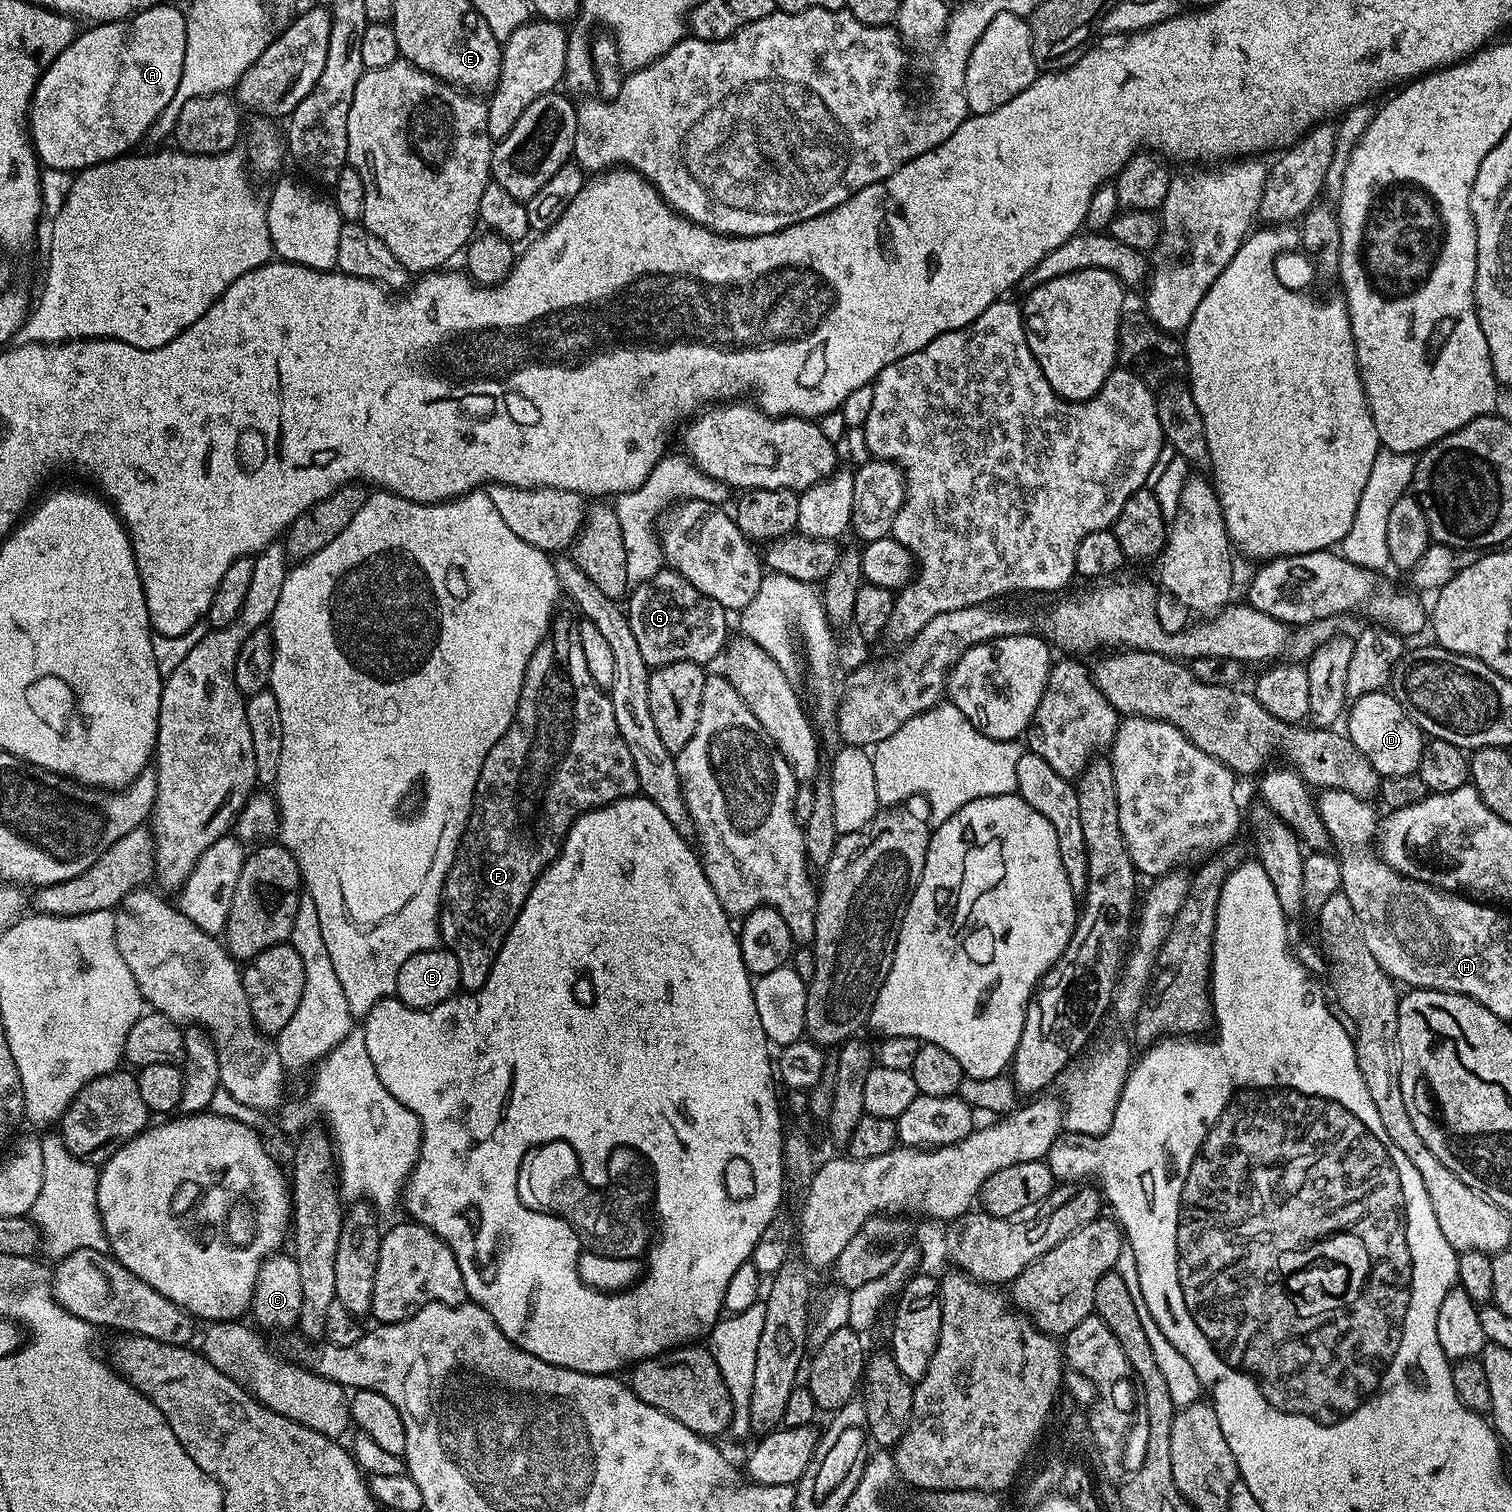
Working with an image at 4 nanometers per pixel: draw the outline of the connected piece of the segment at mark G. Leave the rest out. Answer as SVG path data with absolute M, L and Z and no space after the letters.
M668 566L661 568L654 578L639 581L631 589L626 611L630 630L649 669L661 668L670 662L711 665L711 660L725 651L730 640L729 613L724 607L714 602L714 598L702 594L702 590L690 586L682 574L673 572Z

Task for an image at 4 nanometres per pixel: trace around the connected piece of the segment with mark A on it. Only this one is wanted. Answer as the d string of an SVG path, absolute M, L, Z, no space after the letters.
M153 2L148 8L141 8L139 12L125 18L122 20L105 20L103 22L93 23L91 26L85 27L88 28L79 33L76 39L70 42L70 46L66 46L66 50L62 50L62 54L58 54L58 58L54 58L54 62L51 64L47 70L44 71L40 76L40 81L36 83L36 89L34 90L34 94L32 95L32 104L28 108L28 135L32 137L32 148L36 152L36 159L40 161L41 165L45 169L48 168L57 168L60 172L68 172L67 174L75 173L77 170L82 168L89 168L90 166L94 166L95 164L101 164L102 162L106 162L107 160L114 160L118 156L123 156L125 154L131 153L133 151L132 148L136 143L139 142L140 139L143 138L144 135L147 134L148 131L152 128L152 123L155 122L156 119L159 118L160 115L163 114L164 111L167 110L168 107L171 109L173 107L172 99L176 96L176 91L180 88L180 79L184 76L184 68L186 69L186 65L188 64L188 51L186 50L186 22L188 21L185 9L175 8L172 4L160 4L160 2Z

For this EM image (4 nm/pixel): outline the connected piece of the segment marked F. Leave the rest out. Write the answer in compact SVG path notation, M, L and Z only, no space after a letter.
M557 615L551 631L530 658L512 725L498 738L490 754L486 754L486 762L482 762L468 825L452 868L444 879L440 938L443 947L458 958L460 987L464 992L477 992L486 978L490 978L490 970L498 958L498 950L502 950L502 942L506 942L510 926L514 926L540 875L560 853L572 823L582 814L639 792L634 758L630 758L630 750L626 742L622 742L622 734L618 734L609 693L596 685L586 667L580 625L575 619Z

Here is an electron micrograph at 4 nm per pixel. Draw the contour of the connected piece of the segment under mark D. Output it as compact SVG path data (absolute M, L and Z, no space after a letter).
M1381 690L1355 697L1347 709L1347 720L1348 739L1354 742L1354 746L1358 746L1358 750L1362 750L1362 754L1366 754L1370 766L1374 766L1374 770L1380 773L1381 777L1401 776L1416 771L1426 737L1410 718L1410 714L1402 710L1391 691Z

